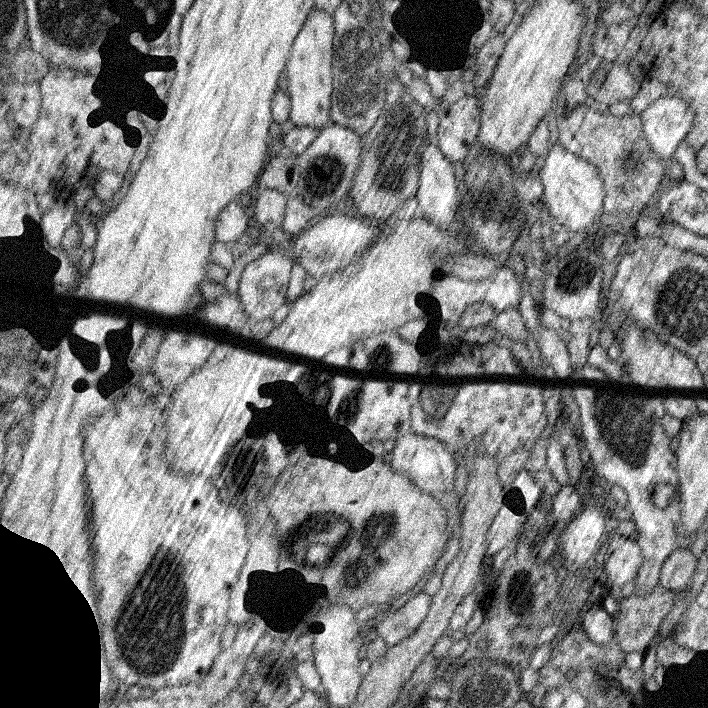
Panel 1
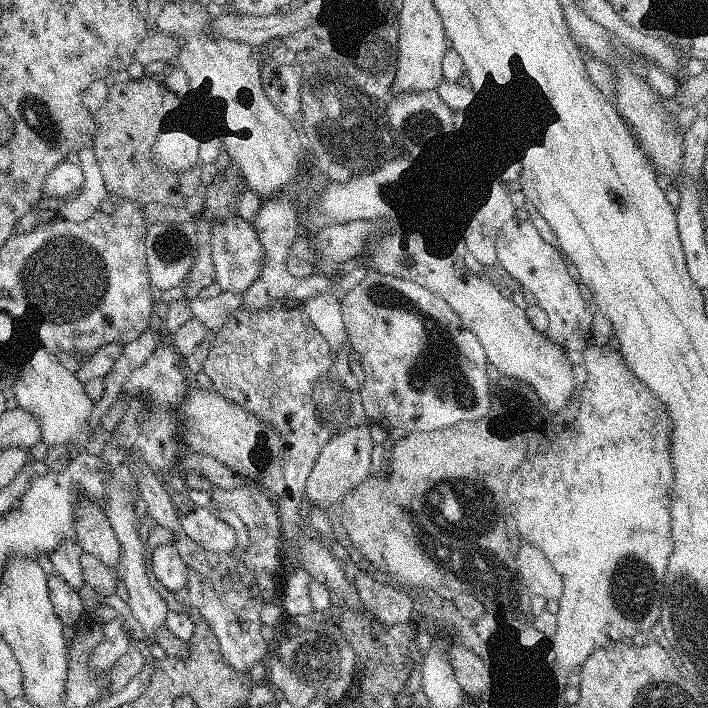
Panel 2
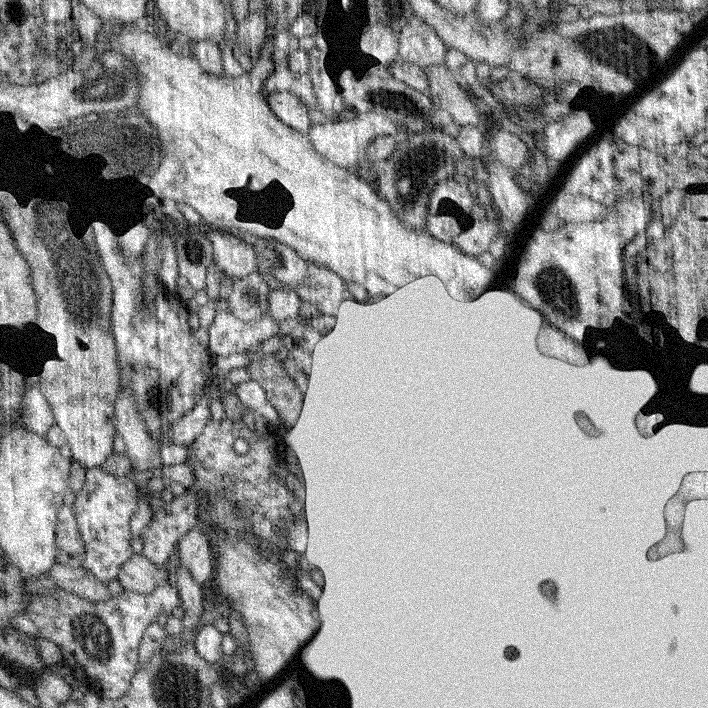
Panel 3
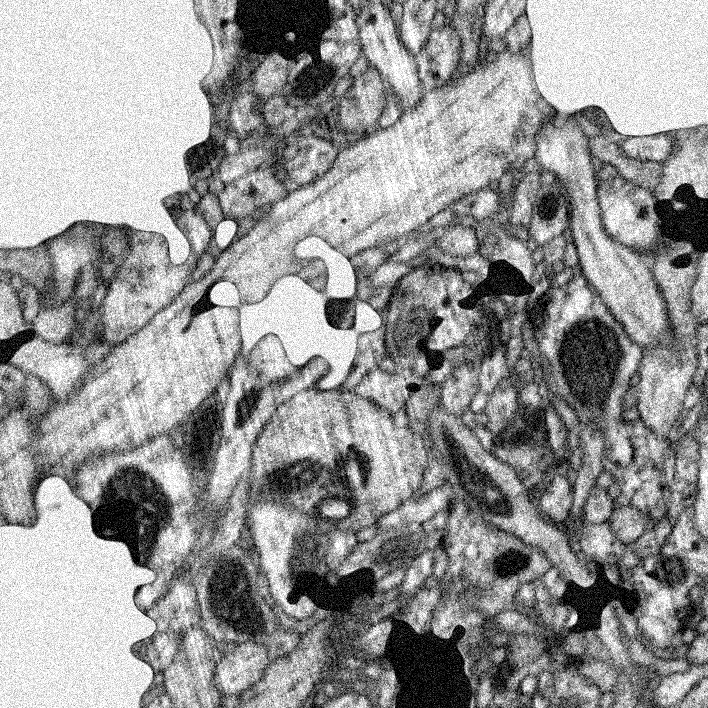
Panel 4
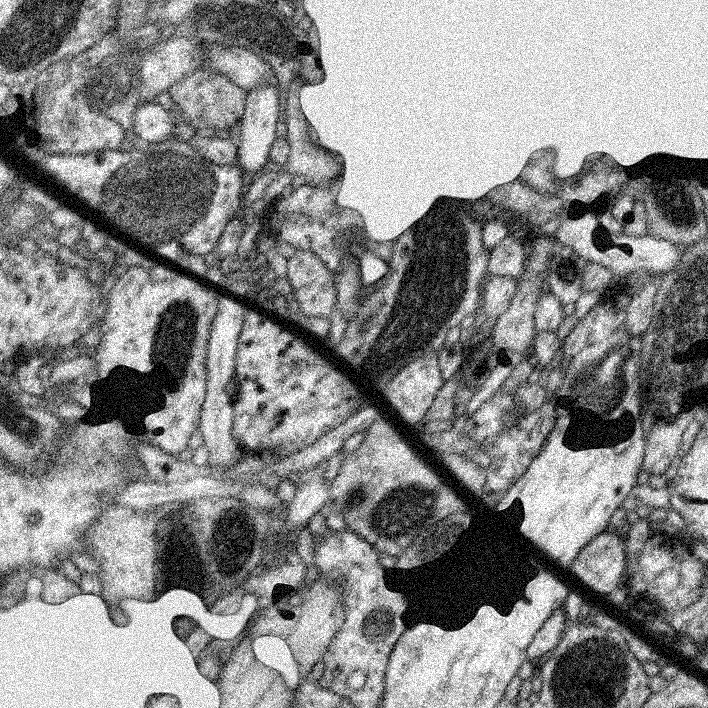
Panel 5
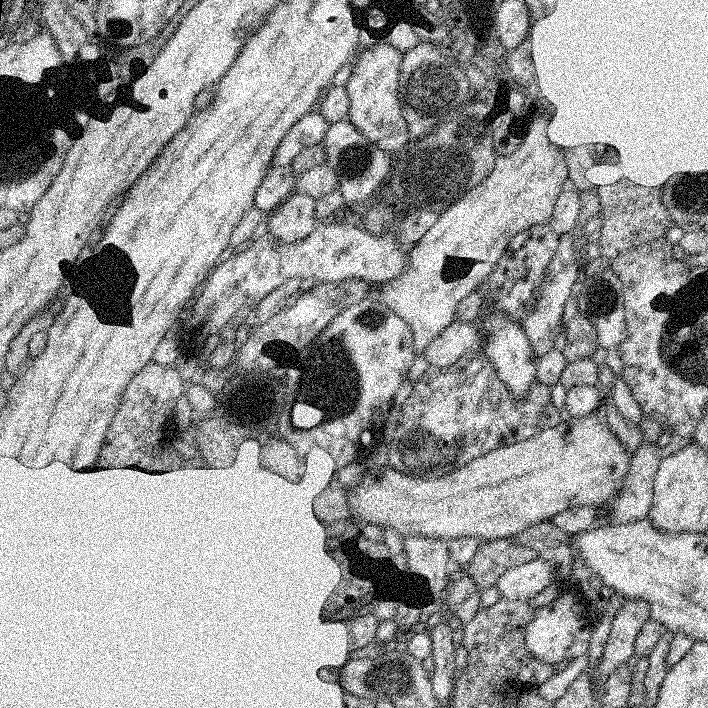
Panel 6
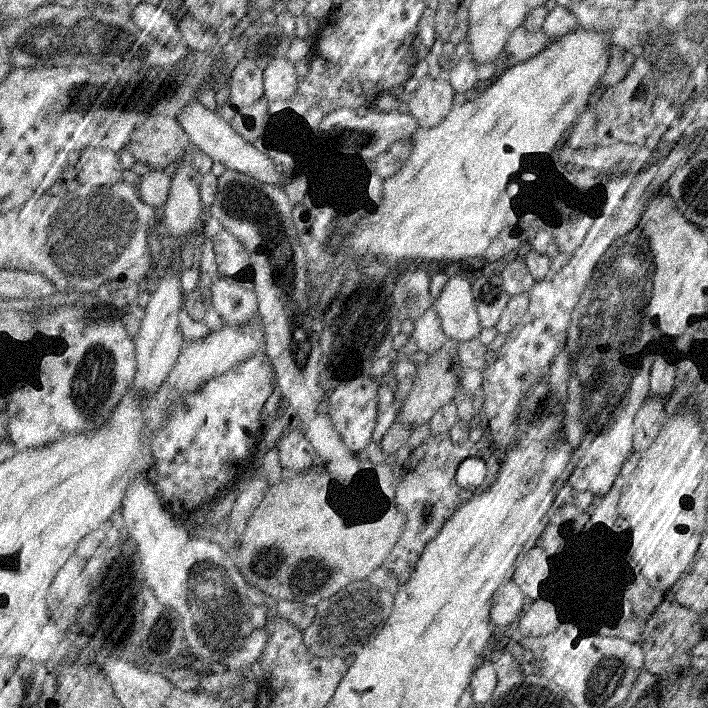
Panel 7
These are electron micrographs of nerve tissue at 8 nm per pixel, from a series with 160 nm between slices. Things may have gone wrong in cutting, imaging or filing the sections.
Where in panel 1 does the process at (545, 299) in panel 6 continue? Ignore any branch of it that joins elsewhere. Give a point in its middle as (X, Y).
(450, 297)

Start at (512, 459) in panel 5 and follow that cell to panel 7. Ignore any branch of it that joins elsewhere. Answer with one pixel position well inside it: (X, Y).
(428, 493)

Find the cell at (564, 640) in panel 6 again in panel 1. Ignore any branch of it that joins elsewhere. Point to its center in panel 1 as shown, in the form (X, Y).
(623, 562)

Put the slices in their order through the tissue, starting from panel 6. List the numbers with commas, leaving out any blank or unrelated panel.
6, 2, 1, 4, 3, 7, 5

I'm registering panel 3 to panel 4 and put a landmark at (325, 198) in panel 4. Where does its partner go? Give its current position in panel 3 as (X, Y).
(424, 243)

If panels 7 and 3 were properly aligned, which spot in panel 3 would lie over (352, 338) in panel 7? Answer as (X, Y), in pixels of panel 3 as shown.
(336, 294)

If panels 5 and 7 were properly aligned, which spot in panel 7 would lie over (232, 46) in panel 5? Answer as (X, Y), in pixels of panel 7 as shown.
(151, 84)

